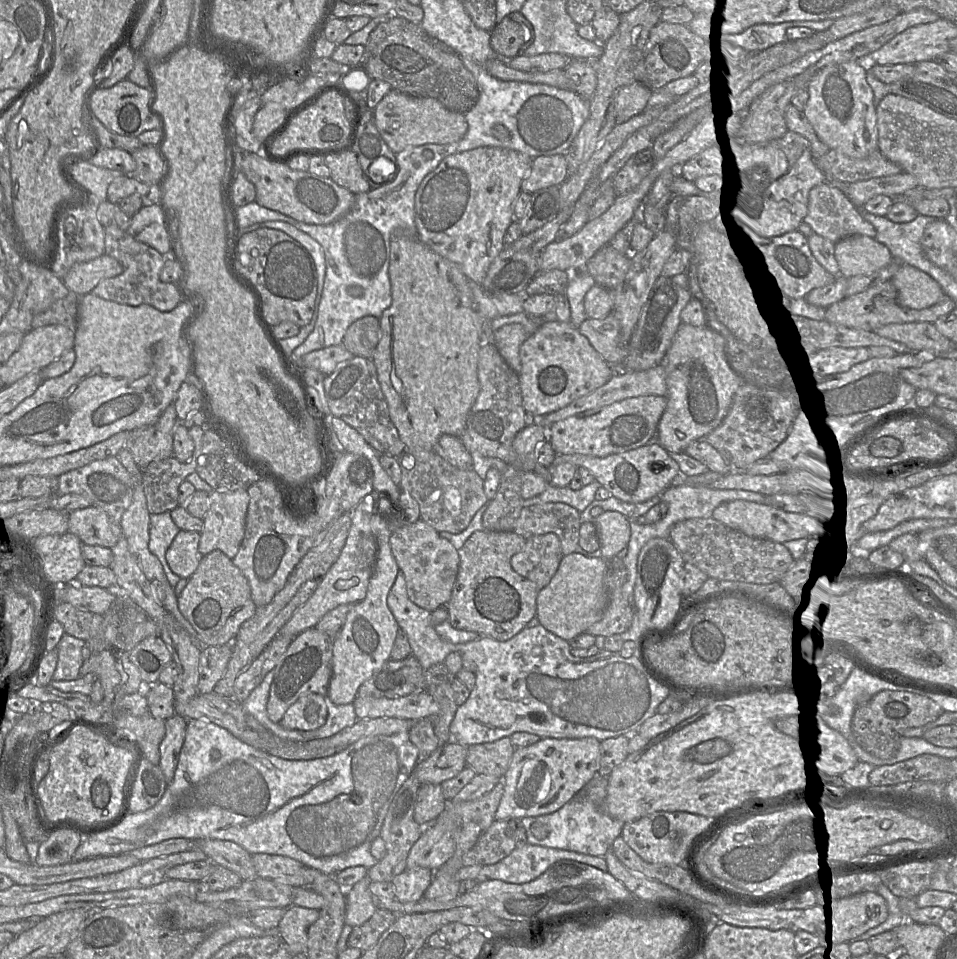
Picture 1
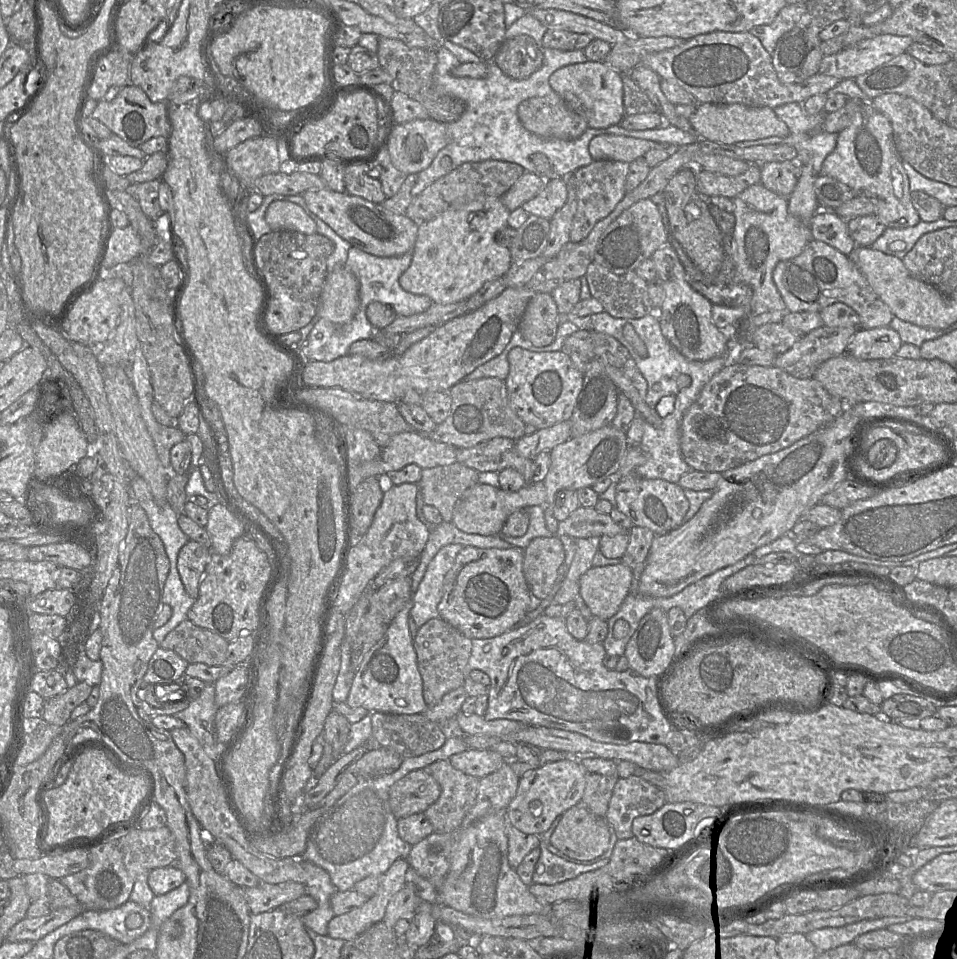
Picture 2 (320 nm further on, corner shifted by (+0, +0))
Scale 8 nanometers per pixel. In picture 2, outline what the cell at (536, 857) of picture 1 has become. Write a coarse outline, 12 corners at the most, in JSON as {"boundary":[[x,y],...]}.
{"boundary":[[540,842],[534,884],[553,885],[606,866],[570,862]]}

